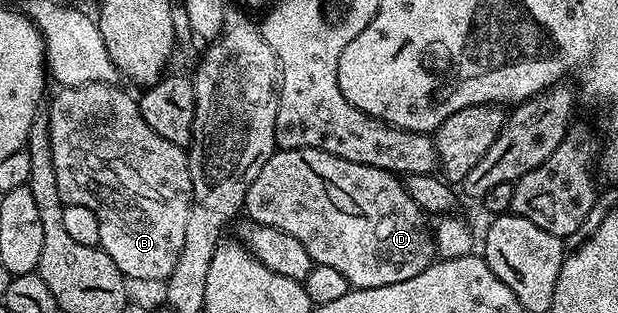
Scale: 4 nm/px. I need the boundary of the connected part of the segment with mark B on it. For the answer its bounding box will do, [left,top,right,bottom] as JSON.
[51,83,191,283]

